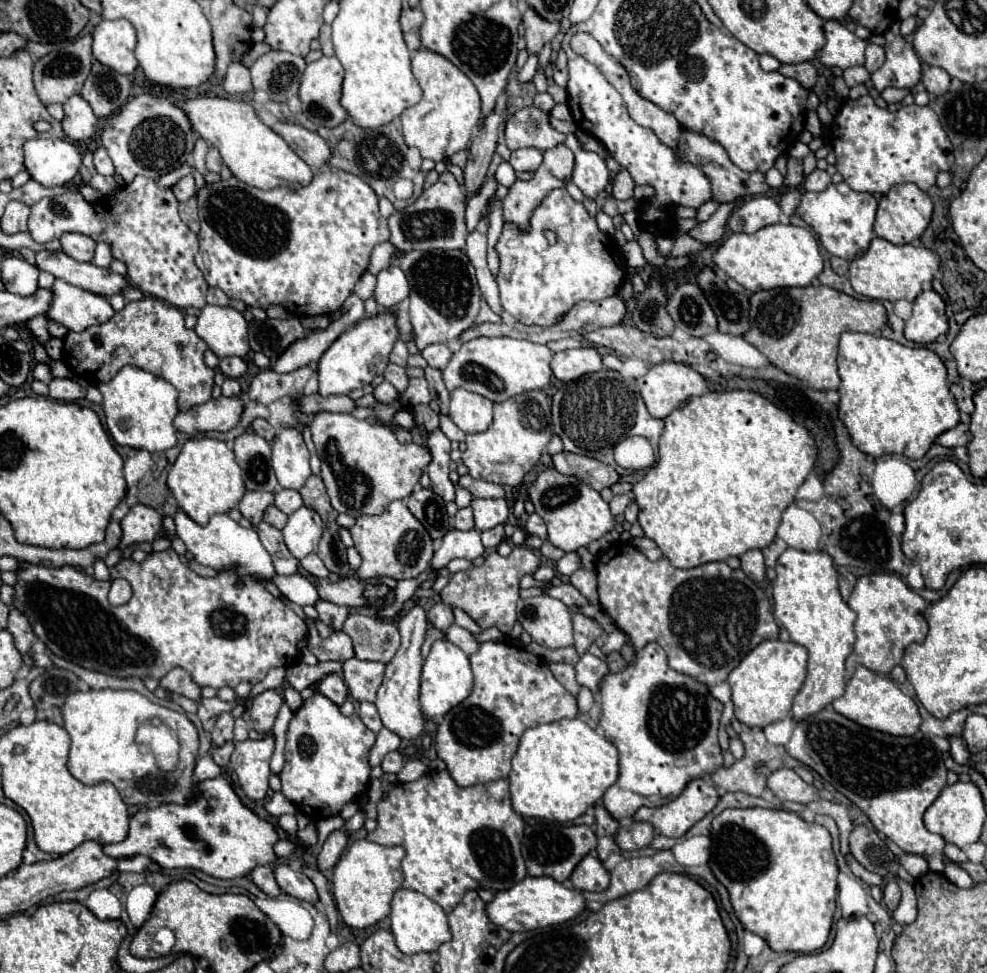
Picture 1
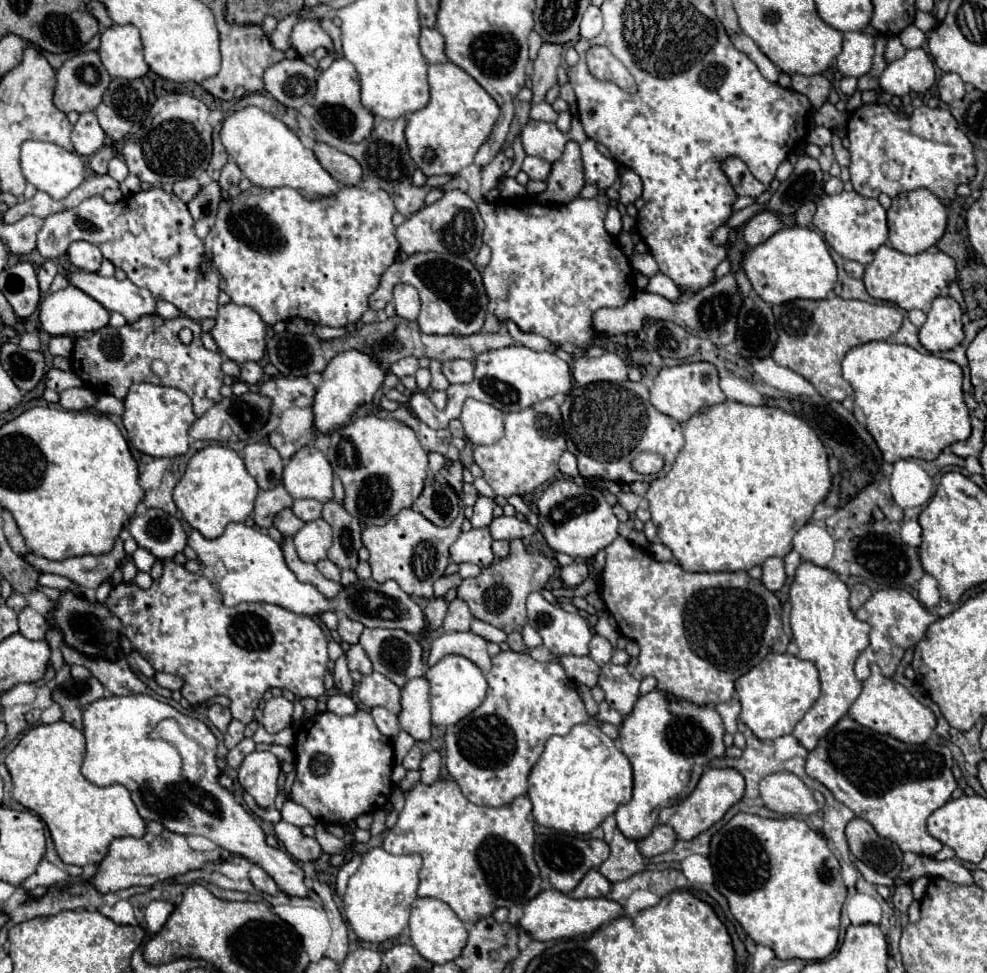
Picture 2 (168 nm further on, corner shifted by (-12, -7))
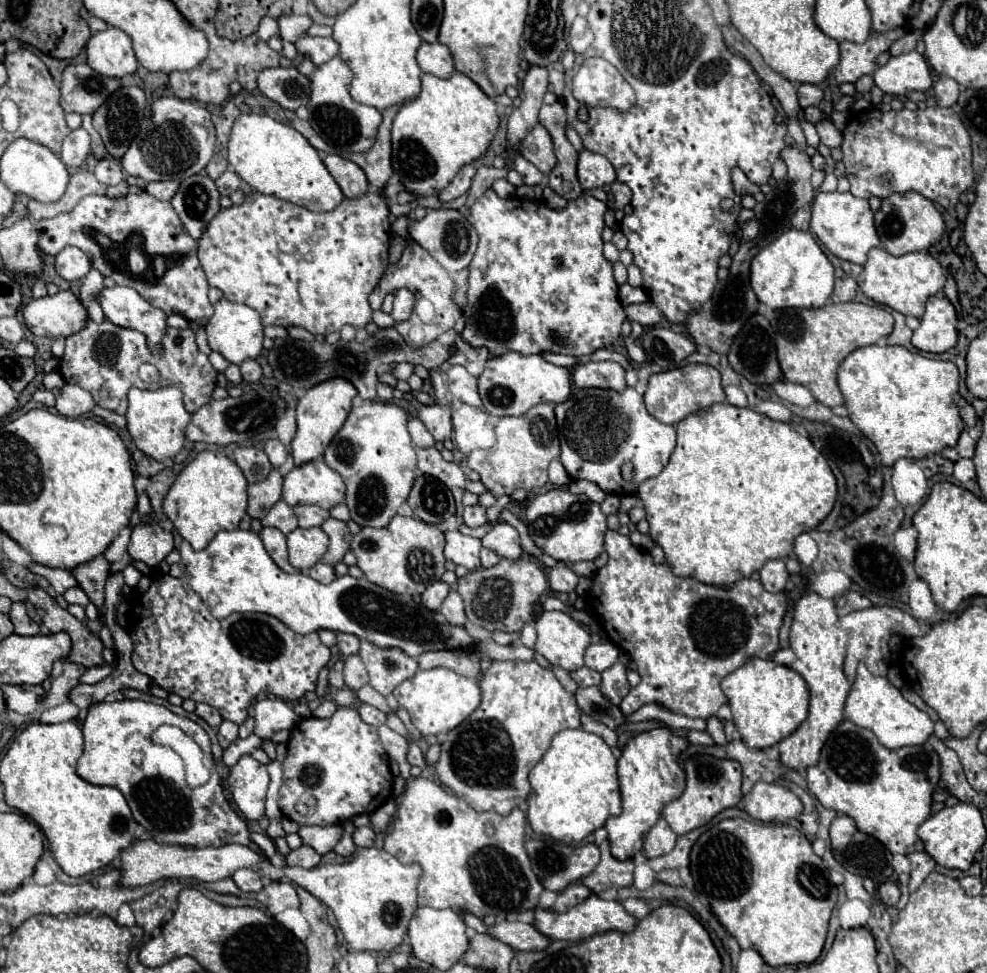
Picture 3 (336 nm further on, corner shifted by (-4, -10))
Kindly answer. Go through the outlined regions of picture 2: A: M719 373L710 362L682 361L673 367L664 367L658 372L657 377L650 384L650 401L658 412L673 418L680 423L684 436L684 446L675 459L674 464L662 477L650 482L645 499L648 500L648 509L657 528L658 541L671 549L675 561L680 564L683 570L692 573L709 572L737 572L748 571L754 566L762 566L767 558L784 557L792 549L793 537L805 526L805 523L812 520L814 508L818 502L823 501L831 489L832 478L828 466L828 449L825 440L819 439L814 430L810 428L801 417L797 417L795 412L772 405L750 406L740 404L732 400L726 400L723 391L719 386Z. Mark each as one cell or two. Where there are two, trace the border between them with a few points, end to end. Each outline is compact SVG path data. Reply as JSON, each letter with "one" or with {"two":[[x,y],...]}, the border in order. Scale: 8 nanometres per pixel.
{"A":{"two":[[725,399],[712,405],[706,405],[680,423]]}}

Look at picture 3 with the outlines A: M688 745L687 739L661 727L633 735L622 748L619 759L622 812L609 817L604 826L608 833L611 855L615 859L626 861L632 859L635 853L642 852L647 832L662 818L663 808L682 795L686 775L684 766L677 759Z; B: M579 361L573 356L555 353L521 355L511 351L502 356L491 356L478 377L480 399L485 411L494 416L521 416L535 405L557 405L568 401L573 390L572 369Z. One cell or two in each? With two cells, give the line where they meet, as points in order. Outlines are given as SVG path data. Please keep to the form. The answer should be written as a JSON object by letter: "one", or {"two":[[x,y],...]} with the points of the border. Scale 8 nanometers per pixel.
{"A":"one","B":{"two":[[542,354],[550,362],[571,370]]}}

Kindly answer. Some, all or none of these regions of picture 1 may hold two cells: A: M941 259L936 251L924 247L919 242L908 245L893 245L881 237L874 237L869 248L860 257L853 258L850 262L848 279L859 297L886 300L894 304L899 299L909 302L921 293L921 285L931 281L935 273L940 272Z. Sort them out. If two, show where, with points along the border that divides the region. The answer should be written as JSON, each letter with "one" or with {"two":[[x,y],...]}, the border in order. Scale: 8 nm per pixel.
{"A":"one"}

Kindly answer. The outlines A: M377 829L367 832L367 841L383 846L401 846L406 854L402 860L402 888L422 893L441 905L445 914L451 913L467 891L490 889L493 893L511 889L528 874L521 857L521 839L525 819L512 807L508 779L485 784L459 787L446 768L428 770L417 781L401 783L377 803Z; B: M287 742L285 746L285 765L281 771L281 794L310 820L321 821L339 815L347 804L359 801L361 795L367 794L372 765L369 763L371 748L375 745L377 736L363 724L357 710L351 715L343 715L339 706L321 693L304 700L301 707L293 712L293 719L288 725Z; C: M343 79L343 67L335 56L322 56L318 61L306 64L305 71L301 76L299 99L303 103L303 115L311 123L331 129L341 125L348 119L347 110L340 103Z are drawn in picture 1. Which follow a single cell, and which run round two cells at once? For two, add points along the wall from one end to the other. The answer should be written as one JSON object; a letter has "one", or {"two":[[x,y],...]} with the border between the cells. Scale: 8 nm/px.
{"A":"one","B":"one","C":"one"}

